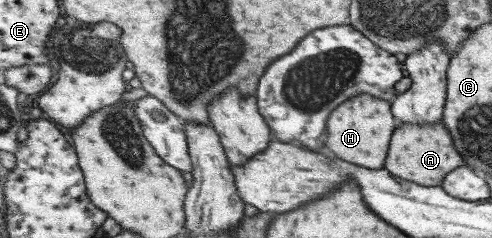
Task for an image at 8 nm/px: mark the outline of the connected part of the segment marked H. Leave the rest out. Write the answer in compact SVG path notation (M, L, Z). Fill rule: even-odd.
M362 93L340 103L328 116L328 130L324 136L325 151L331 155L368 169L384 167L390 140L400 121L392 115L392 103Z

